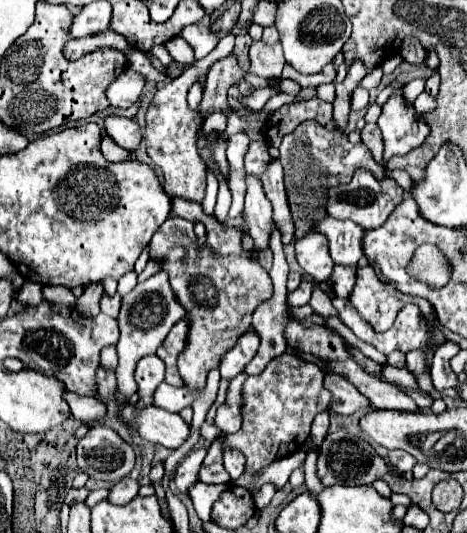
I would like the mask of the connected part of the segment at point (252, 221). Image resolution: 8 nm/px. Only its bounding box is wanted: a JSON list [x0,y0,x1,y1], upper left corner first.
[245,175,271,249]

